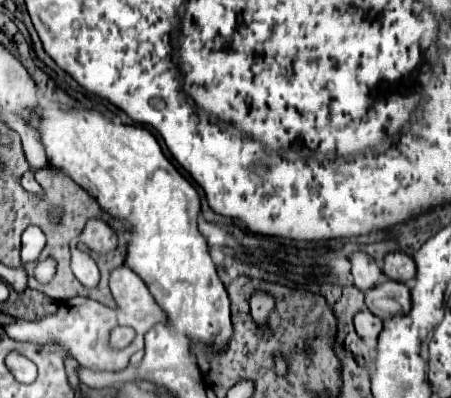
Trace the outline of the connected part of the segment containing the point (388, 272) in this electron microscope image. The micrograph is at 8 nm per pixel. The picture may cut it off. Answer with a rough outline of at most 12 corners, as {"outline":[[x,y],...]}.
{"outline":[[388,253],[384,275],[410,283],[416,263],[406,253]]}

